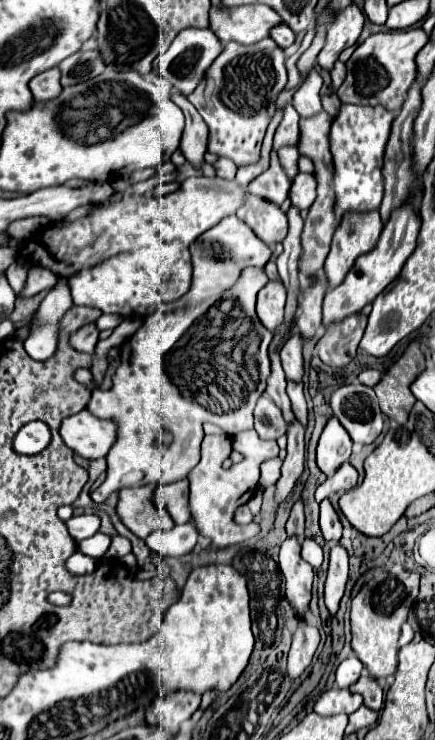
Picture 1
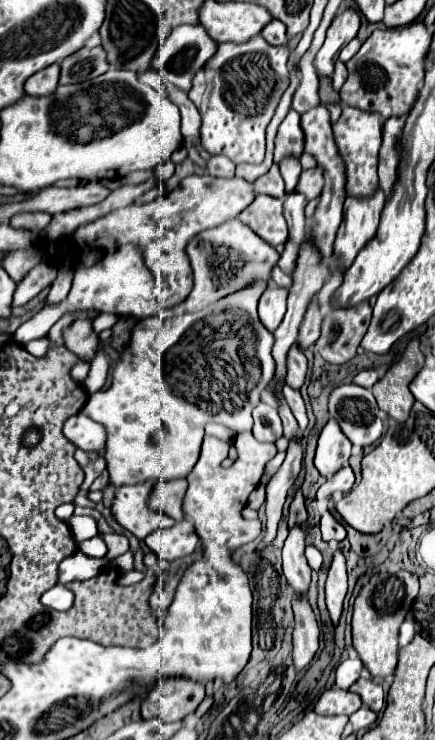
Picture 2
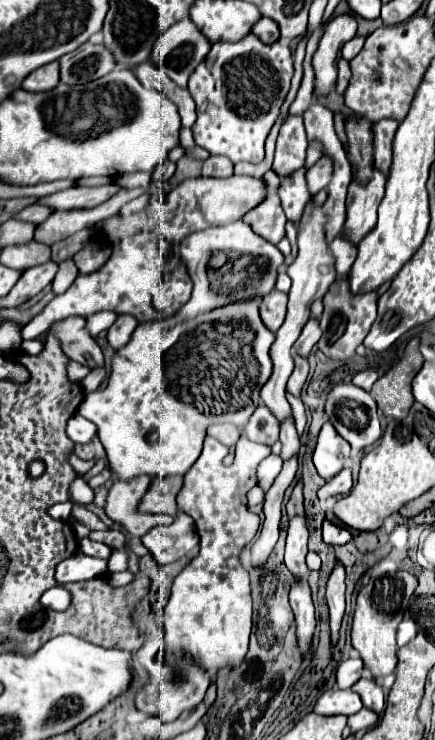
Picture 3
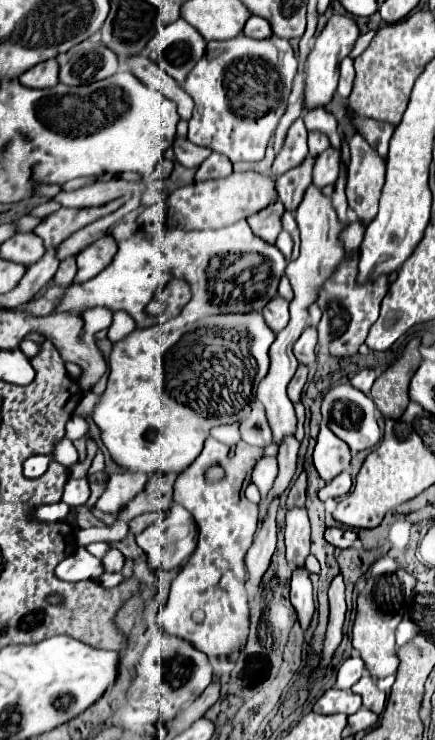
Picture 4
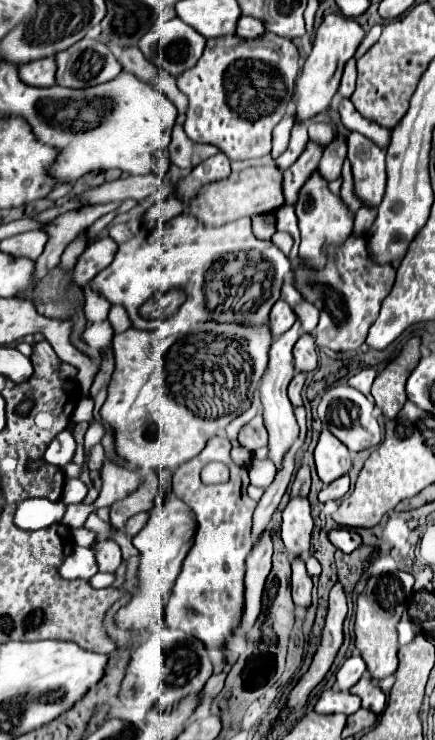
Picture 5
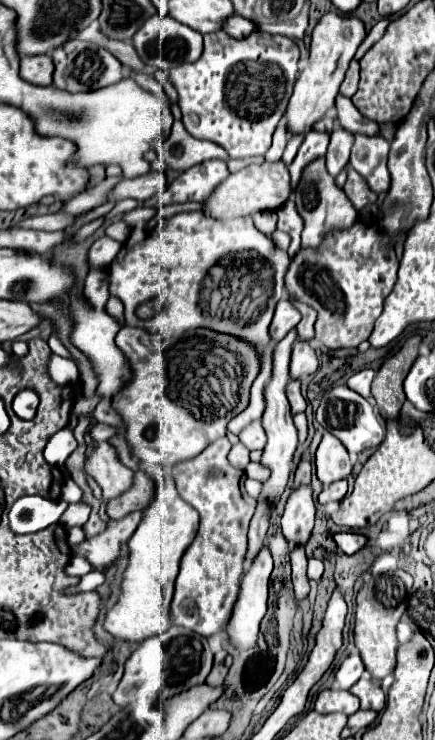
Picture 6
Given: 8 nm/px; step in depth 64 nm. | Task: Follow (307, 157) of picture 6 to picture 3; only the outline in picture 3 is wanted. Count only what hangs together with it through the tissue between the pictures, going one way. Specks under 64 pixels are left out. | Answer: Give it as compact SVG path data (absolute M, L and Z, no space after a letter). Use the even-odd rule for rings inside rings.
M304 168L292 172L290 176L282 178L282 186L278 188L278 196L282 200L282 208L284 214L290 222L294 222L296 226L300 224L300 216L304 212L304 206L310 200L308 188L306 188L306 180L304 180Z

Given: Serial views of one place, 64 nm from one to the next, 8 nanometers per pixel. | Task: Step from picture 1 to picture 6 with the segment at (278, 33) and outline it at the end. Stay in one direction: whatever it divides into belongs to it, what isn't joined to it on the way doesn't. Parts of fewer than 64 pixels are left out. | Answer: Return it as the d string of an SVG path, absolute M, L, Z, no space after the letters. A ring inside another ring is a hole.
M234 14L228 22L226 22L226 32L230 36L236 36L236 38L244 38L244 36L250 36L256 28L256 24L252 24L252 20L244 20L242 16Z

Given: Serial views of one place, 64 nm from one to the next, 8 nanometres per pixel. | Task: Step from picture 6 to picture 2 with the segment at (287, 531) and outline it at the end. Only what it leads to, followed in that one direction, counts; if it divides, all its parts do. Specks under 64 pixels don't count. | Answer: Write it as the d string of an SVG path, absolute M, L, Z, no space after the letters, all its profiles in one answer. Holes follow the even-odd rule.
M292 528L282 548L282 572L296 596L306 596L310 588L312 568L304 558L304 530Z

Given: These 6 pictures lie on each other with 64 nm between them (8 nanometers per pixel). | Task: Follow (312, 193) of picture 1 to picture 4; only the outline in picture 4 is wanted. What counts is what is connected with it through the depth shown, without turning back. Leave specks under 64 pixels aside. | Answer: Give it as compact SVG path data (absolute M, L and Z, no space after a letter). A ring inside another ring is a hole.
M334 148L324 150L316 158L316 168L312 170L312 184L316 184L318 188L334 184L338 178L338 166L340 166L340 152L336 152Z

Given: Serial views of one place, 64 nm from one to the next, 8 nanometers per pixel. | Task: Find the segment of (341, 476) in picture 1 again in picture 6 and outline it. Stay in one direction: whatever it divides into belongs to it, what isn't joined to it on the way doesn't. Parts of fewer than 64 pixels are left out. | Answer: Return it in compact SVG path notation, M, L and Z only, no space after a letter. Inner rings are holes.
M340 480L340 482L334 482L334 484L330 484L330 486L326 486L322 492L320 492L320 496L318 496L318 500L320 500L320 504L326 504L326 502L330 502L330 500L342 500L344 496L346 496L346 490L348 490L348 482L346 480Z

